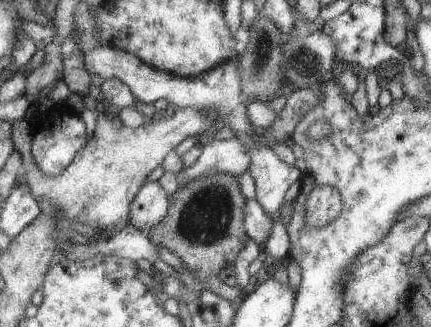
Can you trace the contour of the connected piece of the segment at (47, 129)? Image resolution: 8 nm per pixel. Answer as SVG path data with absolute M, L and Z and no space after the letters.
M56 102L46 109L42 108L29 126L35 130L30 142L34 161L51 178L61 176L73 164L77 151L83 150L87 146L87 140L89 140L87 124L81 118L80 111L70 109L63 102Z

